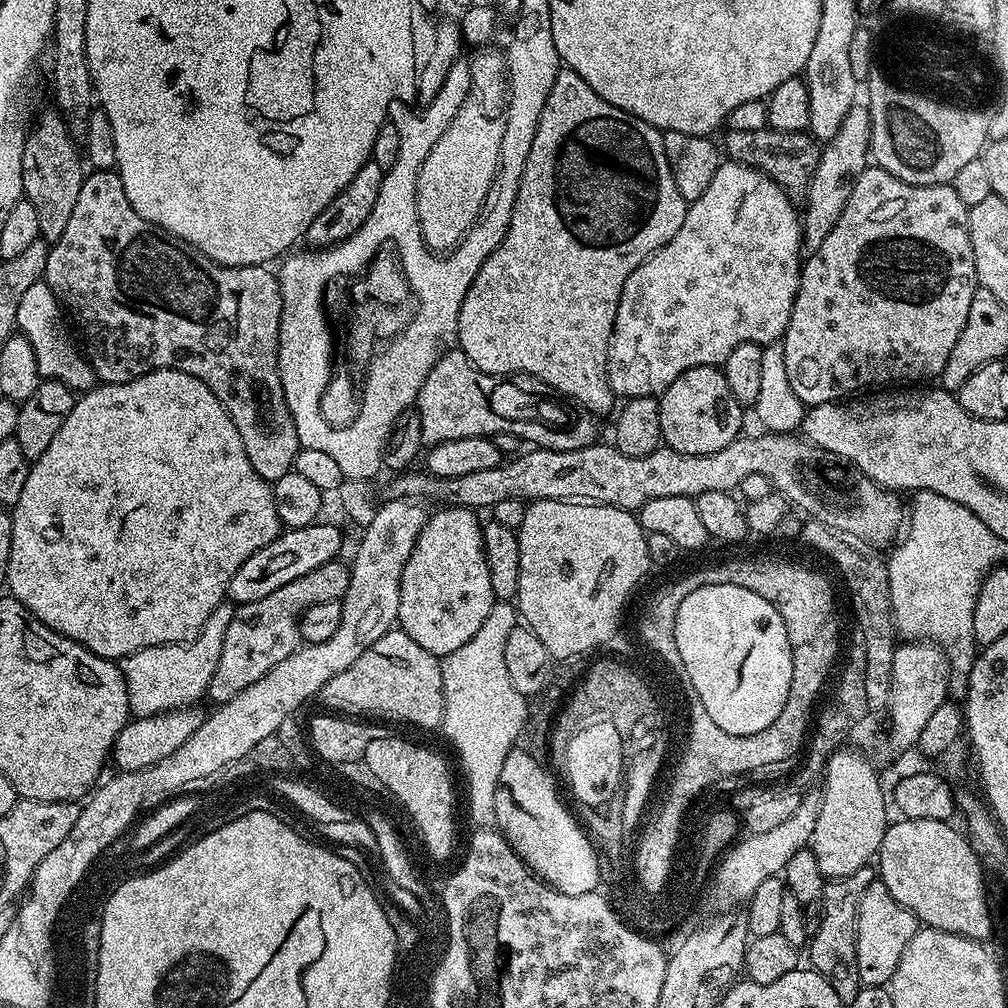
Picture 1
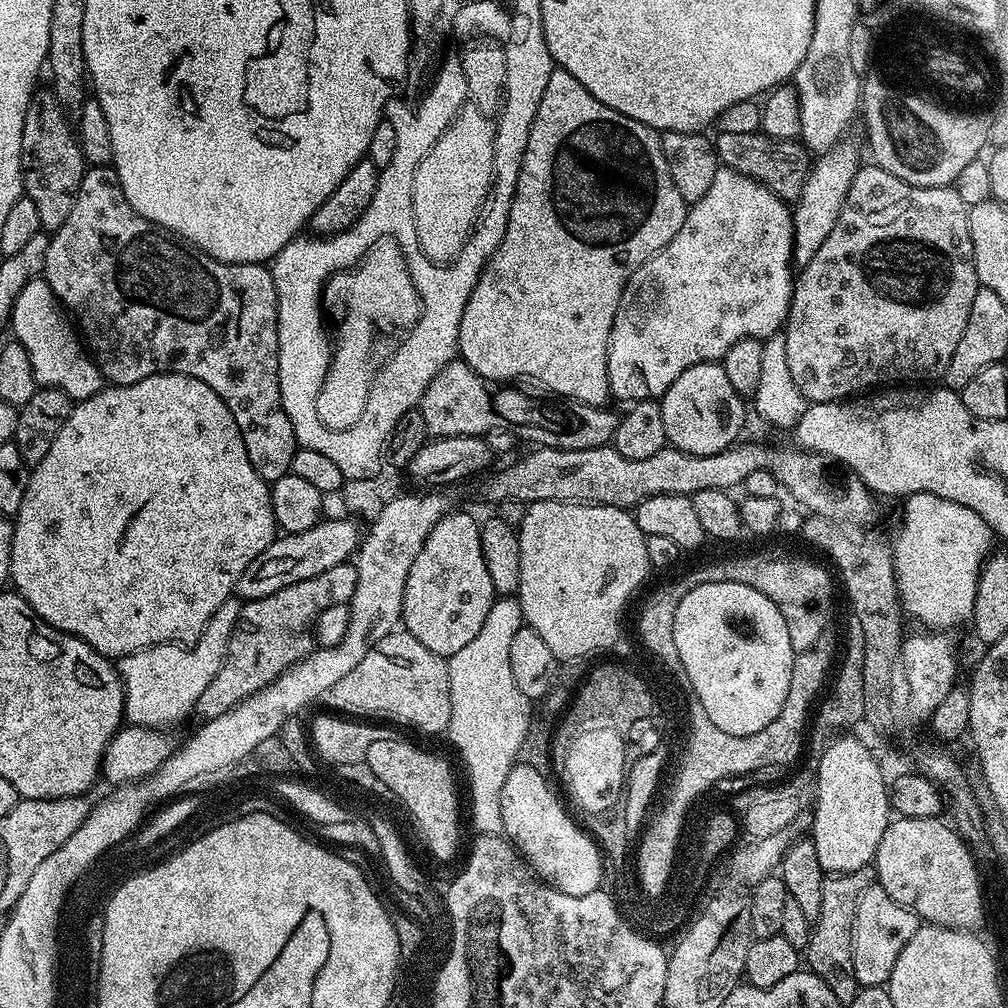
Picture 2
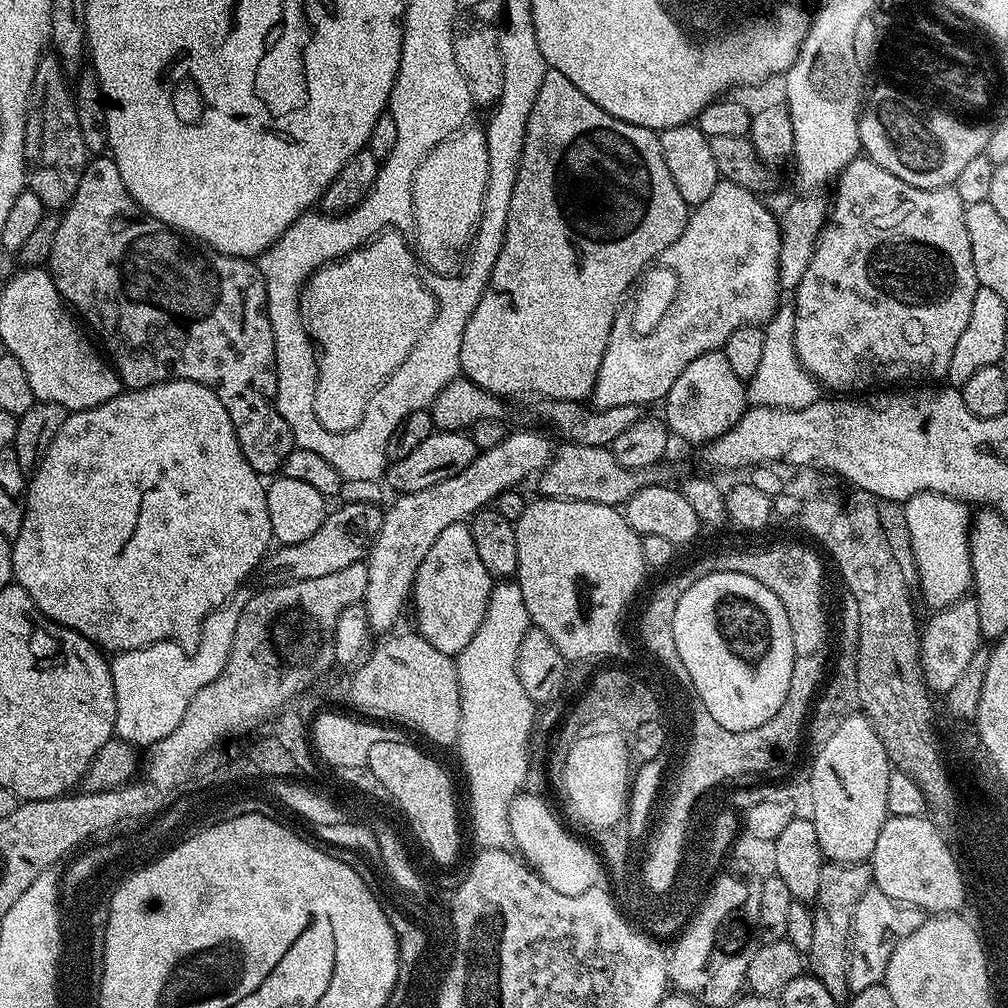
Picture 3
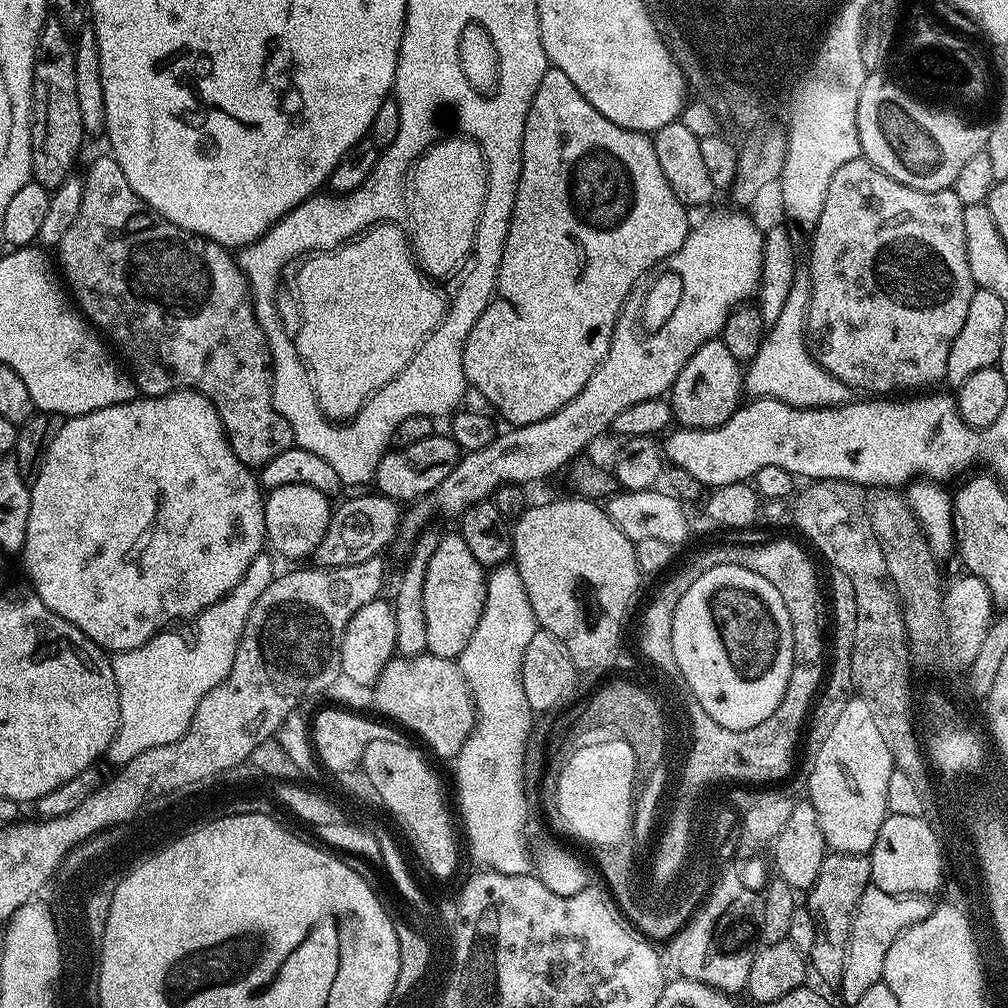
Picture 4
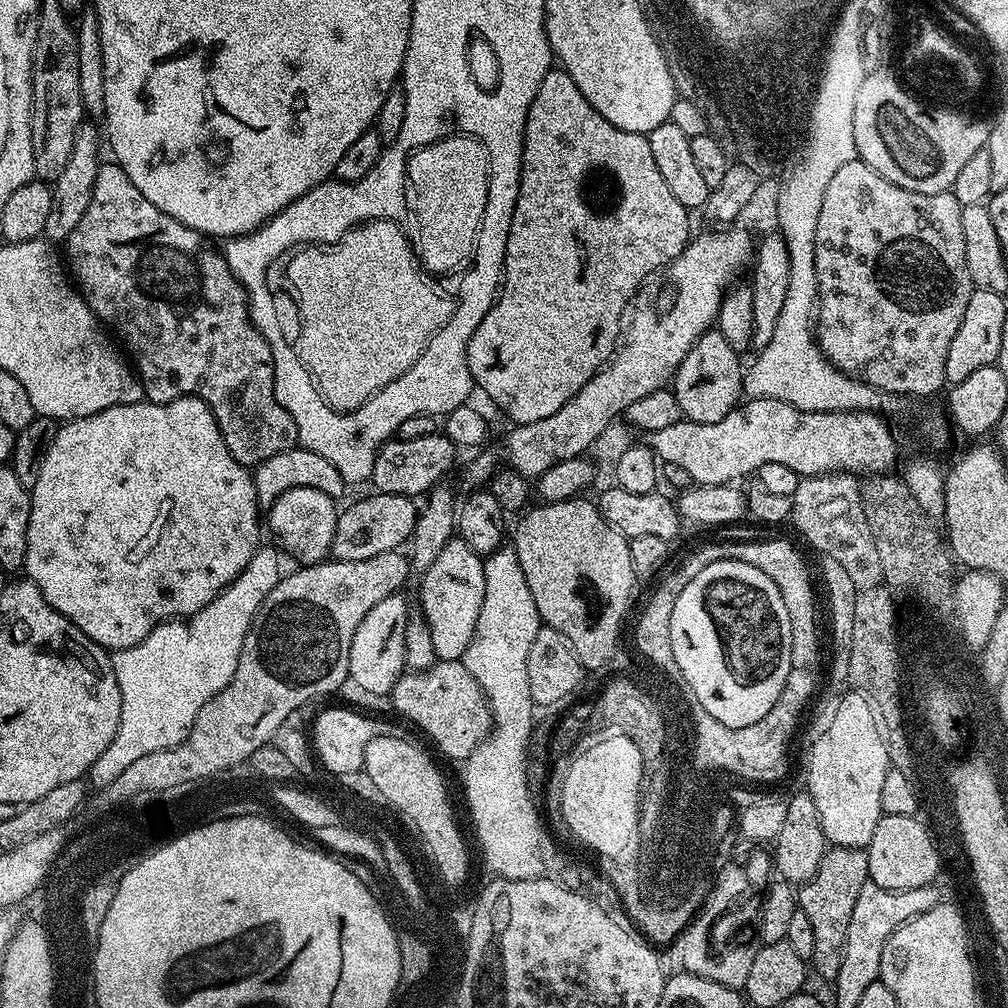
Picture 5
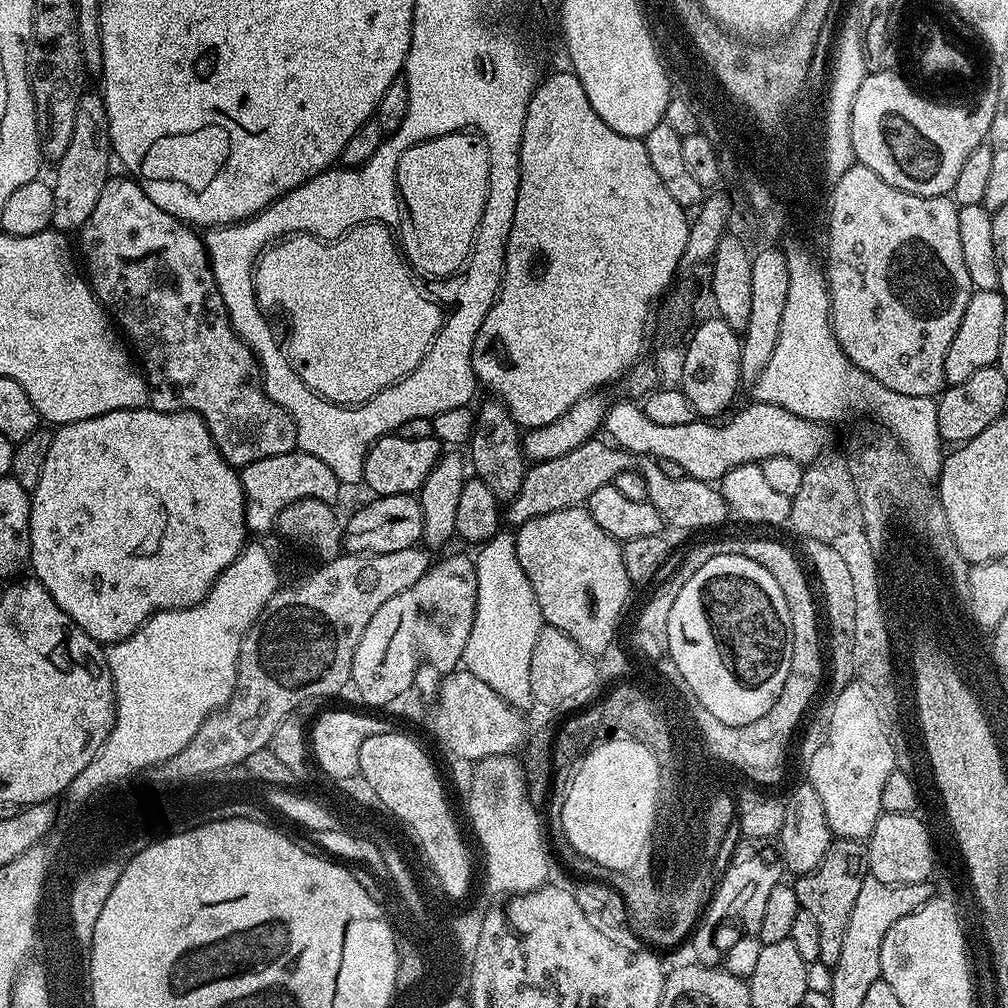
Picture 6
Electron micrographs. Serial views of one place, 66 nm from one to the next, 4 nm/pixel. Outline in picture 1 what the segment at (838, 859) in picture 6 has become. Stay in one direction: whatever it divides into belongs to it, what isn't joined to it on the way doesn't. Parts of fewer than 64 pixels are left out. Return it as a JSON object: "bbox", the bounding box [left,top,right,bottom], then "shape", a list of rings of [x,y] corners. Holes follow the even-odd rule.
{"bbox":[806,866,877,1006],"shape":[[[869,866],[862,870],[854,870],[854,874],[837,880],[829,879],[825,883],[822,894],[820,919],[811,933],[810,943],[806,948],[806,960],[812,971],[822,974],[822,978],[830,982],[834,994],[842,998],[845,1006],[852,1005],[862,987],[858,978],[858,946],[856,945],[858,898],[862,898],[862,890],[866,890],[866,886],[870,886],[870,882],[874,882],[877,878],[877,869]]]}

